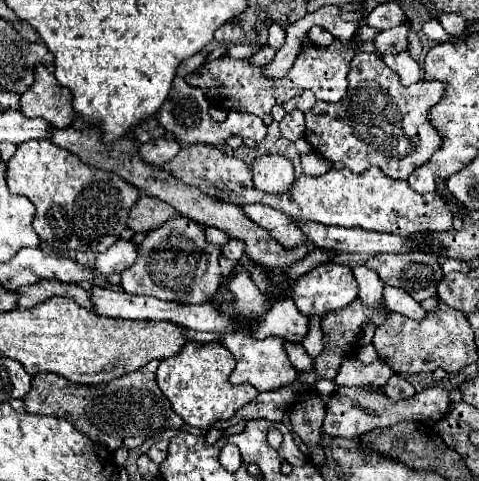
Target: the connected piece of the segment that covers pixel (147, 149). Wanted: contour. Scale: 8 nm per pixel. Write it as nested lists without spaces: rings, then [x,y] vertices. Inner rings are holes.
[[[156,139],[140,145],[140,157],[146,163],[152,163],[156,167],[162,167],[168,159],[172,159],[180,151],[180,143],[174,139]]]

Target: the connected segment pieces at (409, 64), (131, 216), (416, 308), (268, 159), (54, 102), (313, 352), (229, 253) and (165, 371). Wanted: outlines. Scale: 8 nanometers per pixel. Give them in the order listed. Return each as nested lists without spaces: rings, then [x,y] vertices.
[[[402,51],[400,55],[384,55],[382,61],[384,61],[392,71],[398,73],[400,83],[402,83],[404,87],[420,81],[420,77],[422,77],[420,65],[418,65],[406,51]]]
[[[142,195],[128,213],[128,229],[132,229],[134,233],[150,231],[154,227],[160,227],[162,223],[166,223],[168,219],[172,219],[176,215],[180,215],[180,213],[176,209],[168,207],[168,203],[164,203],[162,199]]]
[[[390,285],[384,287],[384,301],[386,301],[390,311],[396,311],[396,313],[406,315],[406,317],[416,319],[416,321],[420,321],[420,319],[424,319],[428,315],[422,309],[422,305],[418,301],[414,301],[406,291],[400,291],[400,289],[390,287]]]
[[[262,155],[252,163],[254,185],[266,193],[284,193],[294,183],[292,161],[284,155]]]
[[[44,65],[36,67],[34,85],[22,95],[20,111],[28,117],[48,119],[56,129],[66,129],[76,119],[70,89],[60,87],[54,73]]]
[[[312,315],[308,319],[310,319],[310,329],[308,329],[308,335],[302,339],[302,345],[308,351],[308,355],[314,359],[314,357],[317,357],[322,352],[323,333],[320,325],[320,317]]]
[[[230,239],[226,245],[220,247],[220,251],[222,251],[224,257],[228,257],[228,259],[238,263],[244,257],[244,243],[240,243],[238,239]]]
[[[190,341],[186,347],[182,347],[180,355],[160,361],[156,381],[178,417],[182,417],[190,427],[208,431],[214,423],[228,421],[240,407],[254,401],[258,395],[256,387],[248,383],[236,387],[228,381],[234,367],[236,359],[222,343]]]

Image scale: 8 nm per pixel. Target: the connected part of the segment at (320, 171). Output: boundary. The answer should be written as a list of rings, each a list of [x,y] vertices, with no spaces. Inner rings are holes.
[[[310,153],[310,155],[302,155],[302,171],[304,171],[304,175],[318,177],[318,175],[324,175],[326,171],[330,171],[330,167],[328,167],[328,163],[320,161],[316,153]]]

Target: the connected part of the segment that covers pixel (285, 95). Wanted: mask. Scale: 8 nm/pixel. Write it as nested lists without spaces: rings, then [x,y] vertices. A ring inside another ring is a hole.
[[[334,41],[328,47],[318,47],[318,45],[308,45],[302,55],[296,57],[292,69],[288,75],[280,81],[266,79],[260,71],[262,67],[250,65],[244,59],[232,59],[232,57],[220,57],[216,61],[210,61],[204,65],[204,69],[188,75],[188,83],[194,87],[200,87],[210,101],[212,107],[220,107],[226,111],[246,111],[252,115],[258,115],[266,125],[272,123],[270,109],[274,105],[282,105],[292,97],[302,95],[302,91],[312,91],[316,99],[326,101],[326,103],[336,103],[344,99],[346,89],[348,89],[348,71],[350,71],[350,59],[358,51],[346,49],[342,41]]]

